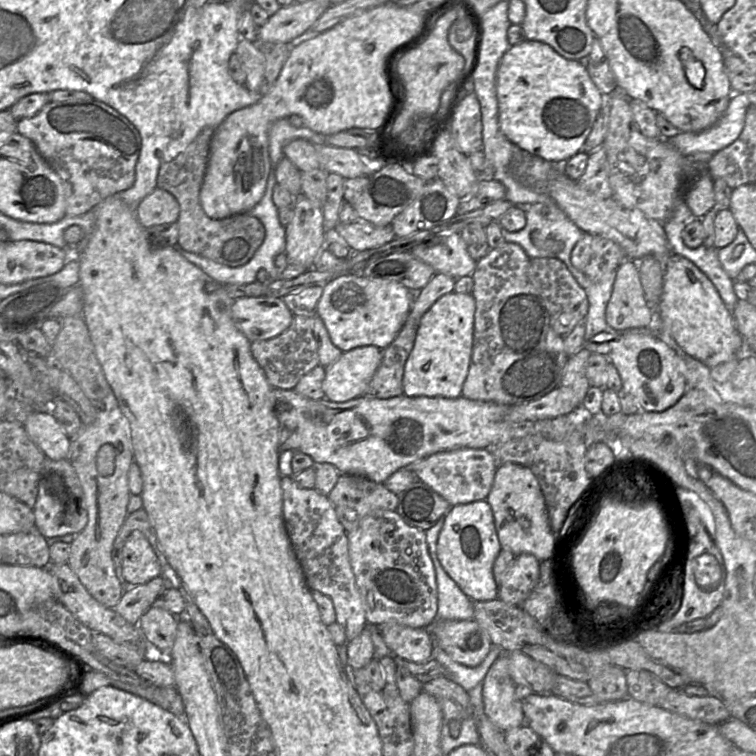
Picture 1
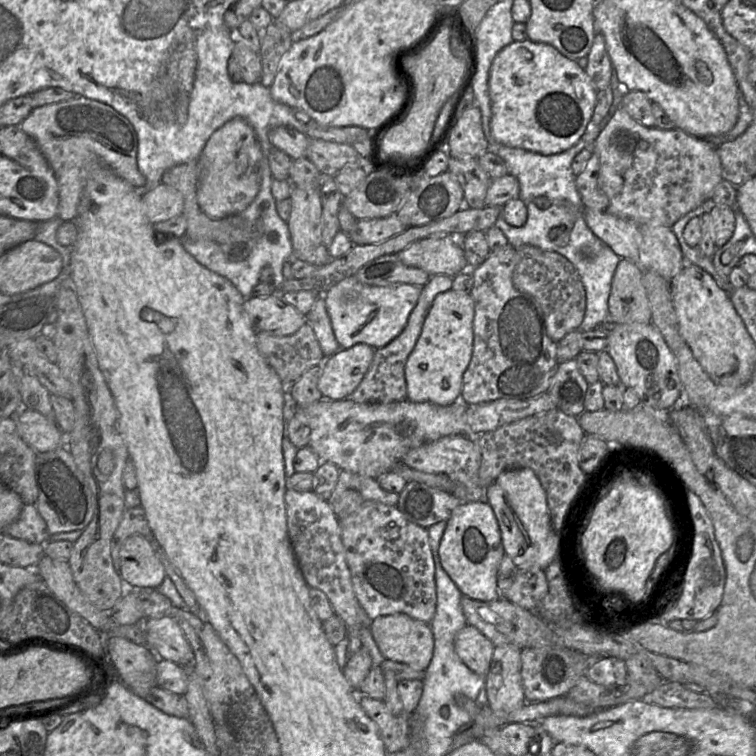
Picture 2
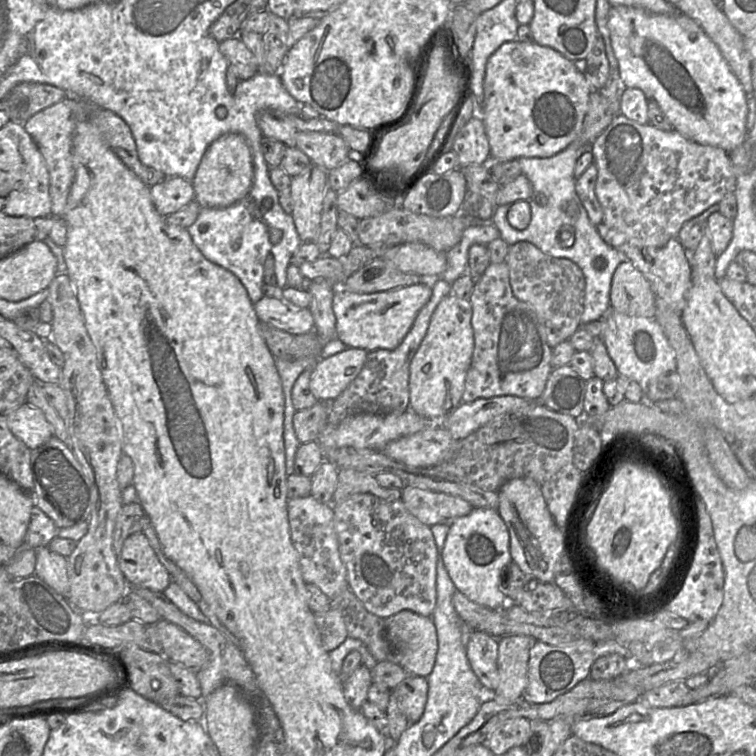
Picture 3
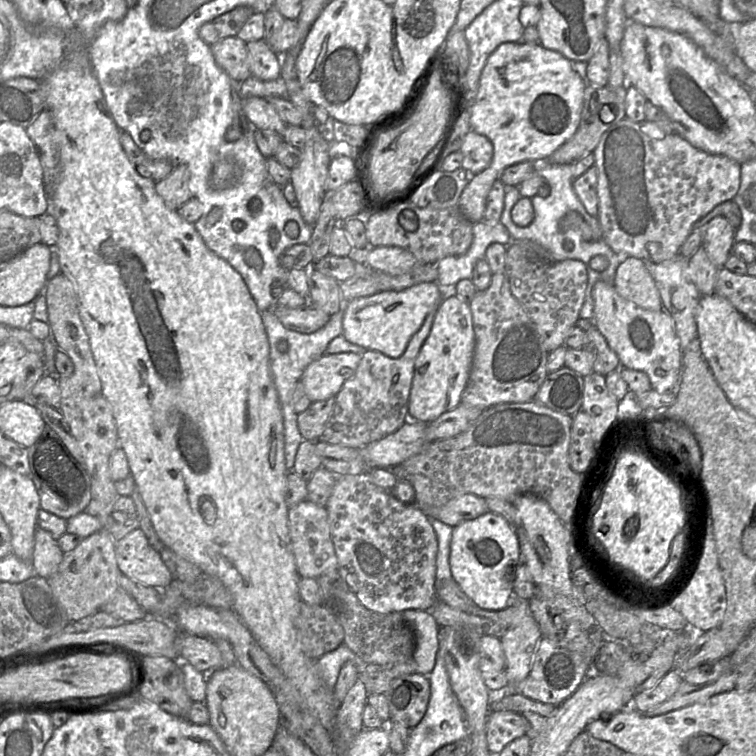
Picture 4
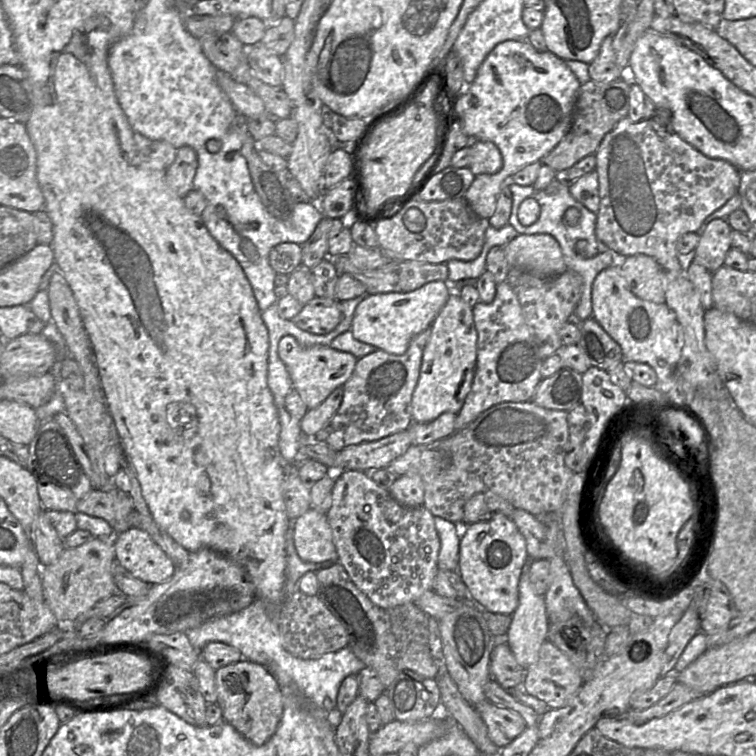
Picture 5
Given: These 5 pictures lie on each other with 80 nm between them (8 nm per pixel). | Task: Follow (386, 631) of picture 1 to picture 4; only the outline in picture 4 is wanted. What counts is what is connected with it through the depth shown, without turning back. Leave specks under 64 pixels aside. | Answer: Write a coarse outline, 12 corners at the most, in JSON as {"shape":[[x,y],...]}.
{"shape":[[427,611],[402,612],[415,636],[419,674],[430,674],[439,650],[439,626]]}

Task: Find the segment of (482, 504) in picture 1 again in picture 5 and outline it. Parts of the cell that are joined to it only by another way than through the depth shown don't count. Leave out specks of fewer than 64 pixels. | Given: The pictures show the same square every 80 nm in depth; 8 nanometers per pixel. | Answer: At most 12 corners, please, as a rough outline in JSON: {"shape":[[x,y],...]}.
{"shape":[[503,514],[469,525],[458,573],[472,598],[512,616],[526,540]]}

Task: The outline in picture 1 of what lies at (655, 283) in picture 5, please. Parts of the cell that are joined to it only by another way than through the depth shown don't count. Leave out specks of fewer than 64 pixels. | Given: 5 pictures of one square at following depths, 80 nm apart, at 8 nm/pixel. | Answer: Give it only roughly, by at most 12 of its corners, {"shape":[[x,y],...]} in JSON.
{"shape":[[636,262],[616,271],[606,323],[645,328],[653,312]]}

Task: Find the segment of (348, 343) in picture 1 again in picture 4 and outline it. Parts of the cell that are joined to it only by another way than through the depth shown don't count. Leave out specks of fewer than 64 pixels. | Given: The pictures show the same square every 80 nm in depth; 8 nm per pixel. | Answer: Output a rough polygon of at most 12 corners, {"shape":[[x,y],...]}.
{"shape":[[437,282],[345,302],[342,335],[401,357]]}

